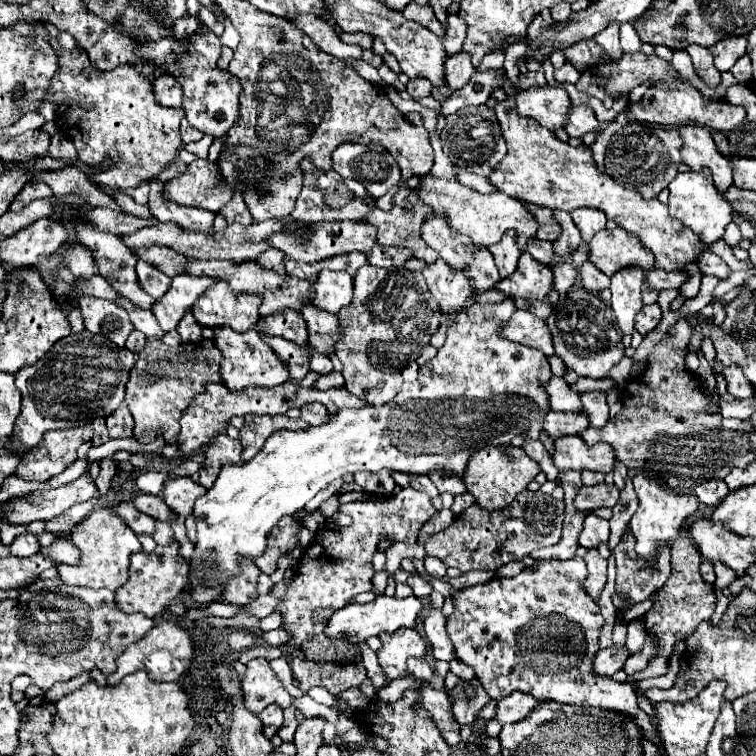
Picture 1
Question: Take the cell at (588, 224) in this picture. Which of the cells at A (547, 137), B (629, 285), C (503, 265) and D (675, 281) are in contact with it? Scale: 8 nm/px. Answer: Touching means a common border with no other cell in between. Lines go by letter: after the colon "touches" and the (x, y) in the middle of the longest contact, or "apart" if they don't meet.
A: touches (593, 208)
B: apart
C: apart
D: apart

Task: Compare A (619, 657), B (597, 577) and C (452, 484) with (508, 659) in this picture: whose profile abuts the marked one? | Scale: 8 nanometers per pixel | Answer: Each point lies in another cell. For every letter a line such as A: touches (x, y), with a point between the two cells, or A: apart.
A: touches (596, 671)
B: touches (584, 581)
C: apart

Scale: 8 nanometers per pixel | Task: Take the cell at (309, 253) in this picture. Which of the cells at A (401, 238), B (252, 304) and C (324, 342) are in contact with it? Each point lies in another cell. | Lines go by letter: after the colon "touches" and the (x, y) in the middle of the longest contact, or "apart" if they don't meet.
A: touches (374, 227)
B: apart
C: apart

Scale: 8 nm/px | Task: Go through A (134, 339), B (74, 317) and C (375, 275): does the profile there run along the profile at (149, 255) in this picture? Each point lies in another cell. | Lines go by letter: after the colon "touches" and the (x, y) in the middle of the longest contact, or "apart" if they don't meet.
A: apart
B: apart
C: apart

